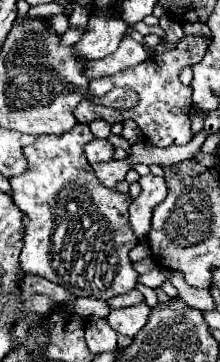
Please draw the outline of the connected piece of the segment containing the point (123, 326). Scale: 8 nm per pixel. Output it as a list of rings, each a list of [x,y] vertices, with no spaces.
[[[142,302],[142,304],[130,306],[130,308],[112,310],[112,312],[108,314],[108,324],[110,324],[118,334],[124,334],[124,336],[134,338],[134,336],[144,328],[144,324],[148,322],[148,314],[150,314],[150,308]]]

